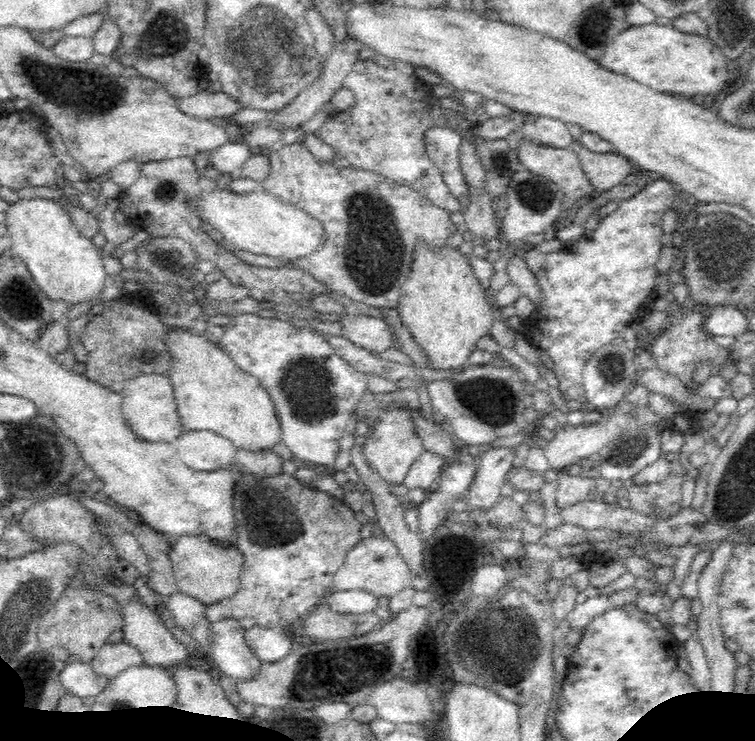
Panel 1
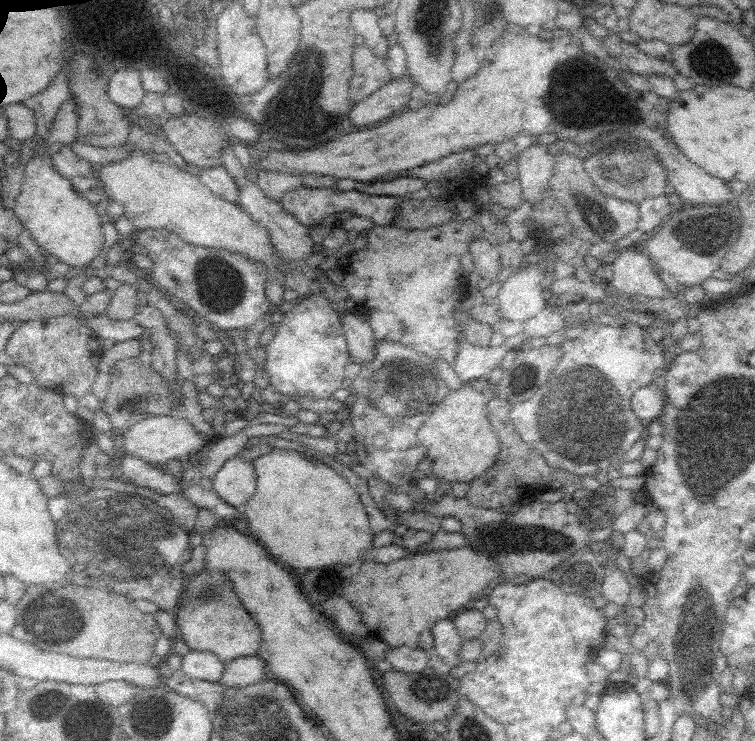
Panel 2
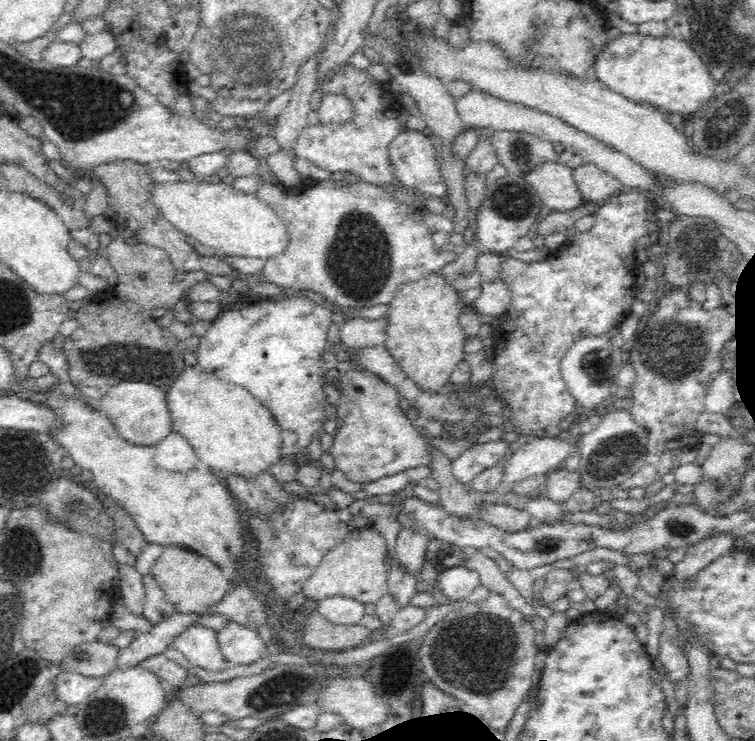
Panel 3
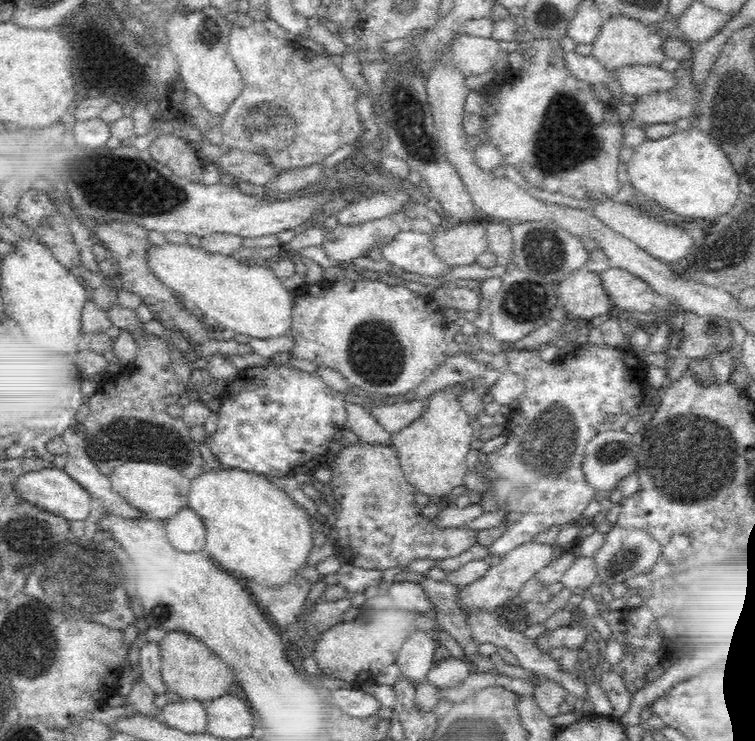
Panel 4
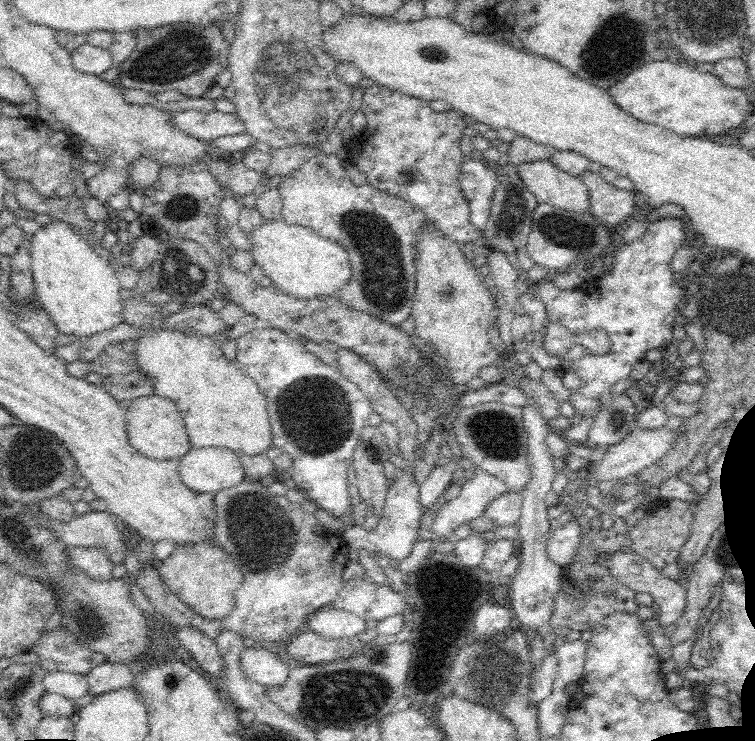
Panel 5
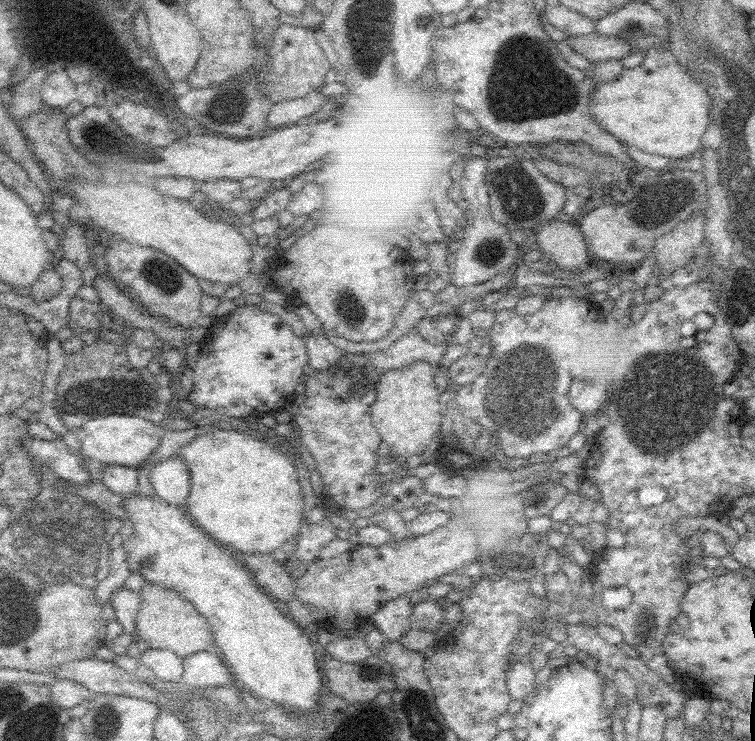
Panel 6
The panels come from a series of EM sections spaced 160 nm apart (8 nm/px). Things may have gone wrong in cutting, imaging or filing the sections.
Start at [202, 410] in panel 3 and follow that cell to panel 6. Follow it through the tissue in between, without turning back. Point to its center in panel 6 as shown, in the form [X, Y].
[243, 491]

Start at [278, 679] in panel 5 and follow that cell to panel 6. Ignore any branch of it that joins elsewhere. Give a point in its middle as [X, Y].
[201, 670]

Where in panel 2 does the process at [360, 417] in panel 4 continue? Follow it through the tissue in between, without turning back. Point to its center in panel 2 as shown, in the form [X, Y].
[363, 346]

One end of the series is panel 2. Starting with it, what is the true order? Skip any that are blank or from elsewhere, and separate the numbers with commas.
2, 6, 4, 3, 1, 5

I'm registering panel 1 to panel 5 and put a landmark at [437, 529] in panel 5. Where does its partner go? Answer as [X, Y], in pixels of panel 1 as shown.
[434, 495]

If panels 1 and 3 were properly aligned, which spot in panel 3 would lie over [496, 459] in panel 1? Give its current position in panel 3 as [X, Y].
[474, 461]

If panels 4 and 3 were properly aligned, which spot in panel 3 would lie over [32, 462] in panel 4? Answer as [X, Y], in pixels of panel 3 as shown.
[24, 393]

